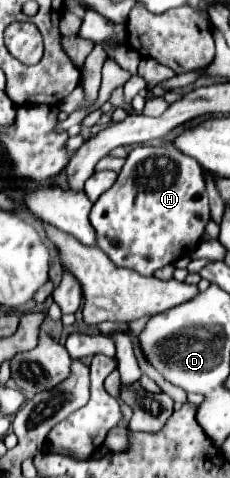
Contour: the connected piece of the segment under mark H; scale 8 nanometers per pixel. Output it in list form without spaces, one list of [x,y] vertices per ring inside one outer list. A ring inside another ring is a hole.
[[[173,144],[167,146],[139,146],[133,148],[125,160],[117,182],[93,204],[91,224],[97,232],[99,248],[117,264],[133,268],[143,276],[153,276],[157,268],[173,264],[181,256],[193,254],[193,248],[201,242],[205,226],[209,222],[209,198],[205,190],[205,174],[195,158],[185,156]]]

